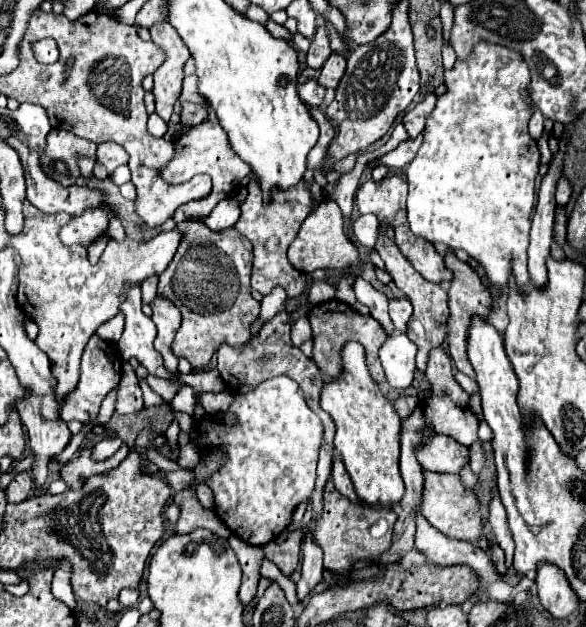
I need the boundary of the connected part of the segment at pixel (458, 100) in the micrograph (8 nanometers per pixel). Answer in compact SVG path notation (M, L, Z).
M477 42L467 60L457 58L455 66L443 72L443 84L445 94L437 96L435 110L427 116L423 128L423 142L407 166L409 226L413 234L429 242L443 242L453 250L465 250L483 268L489 288L503 292L515 270L515 282L525 290L529 284L527 244L535 202L535 176L539 170L539 148L527 132L527 122L535 106L529 96L531 76L527 62L515 48Z

